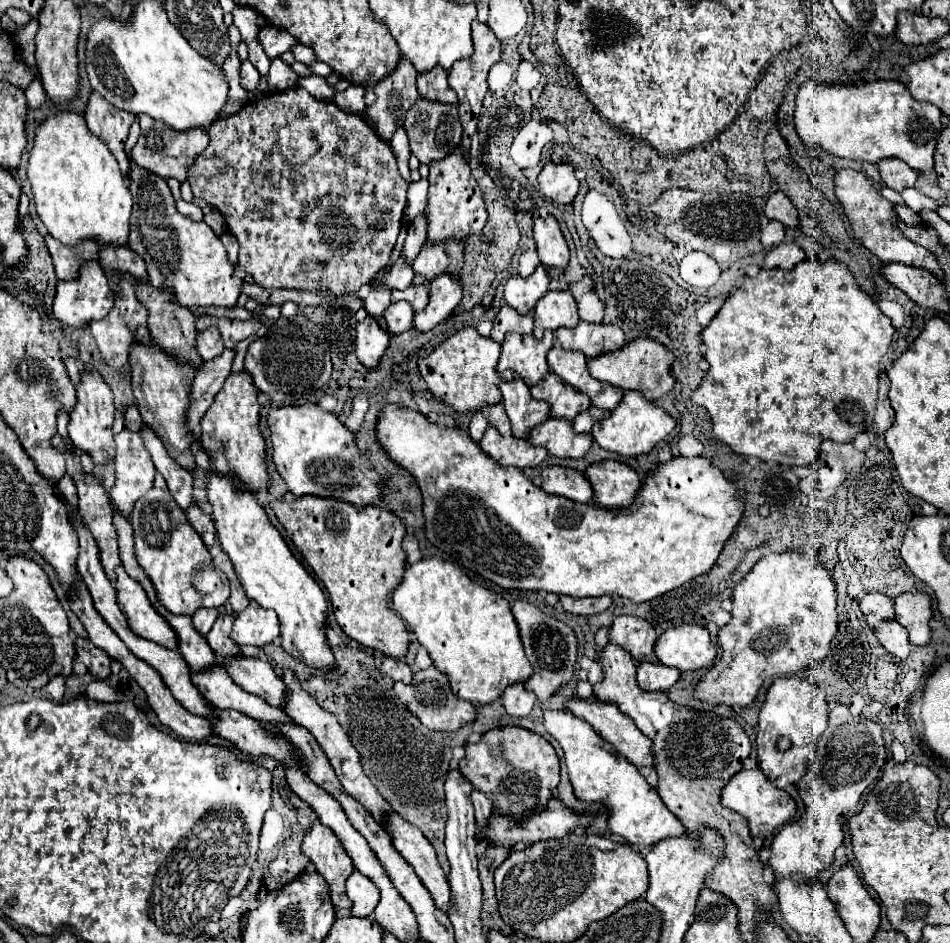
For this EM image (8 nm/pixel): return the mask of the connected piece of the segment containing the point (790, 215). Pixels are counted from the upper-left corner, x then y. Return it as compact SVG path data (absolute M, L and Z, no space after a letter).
M774 192L768 202L766 202L766 216L770 220L778 220L784 226L790 228L798 228L798 210L794 208L794 204L788 200L788 196L784 196L784 192Z

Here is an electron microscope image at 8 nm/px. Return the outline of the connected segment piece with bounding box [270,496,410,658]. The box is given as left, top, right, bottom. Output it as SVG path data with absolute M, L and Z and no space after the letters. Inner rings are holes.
M300 496L292 502L272 500L270 508L274 510L278 522L284 526L286 534L292 538L294 546L300 550L304 560L310 564L314 574L328 590L340 628L352 640L360 642L366 648L380 650L394 658L402 658L410 642L406 622L388 606L388 594L400 584L406 568L406 554L402 550L402 538L406 534L406 528L402 520L382 506L356 508L354 504L342 500L324 500L322 496Z

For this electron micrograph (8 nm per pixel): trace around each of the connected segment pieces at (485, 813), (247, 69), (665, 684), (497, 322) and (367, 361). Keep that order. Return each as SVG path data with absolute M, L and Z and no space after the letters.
M472 790L472 804L474 804L474 808L476 808L476 822L478 822L478 826L480 824L484 824L484 820L490 816L490 812L492 812L492 802L484 796L484 794L480 794L480 790Z
M242 62L242 68L240 68L240 84L246 92L254 92L258 82L260 82L260 72L256 72L256 68L250 64L250 62Z
M638 664L638 684L642 690L666 692L680 678L680 670L664 664Z
M502 306L498 316L494 318L494 328L492 328L492 338L496 342L502 342L508 332L520 332L520 334L532 334L534 318L528 314L518 314L510 306Z
M366 316L366 320L362 320L356 330L356 356L366 368L374 368L388 348L390 334L382 330L372 316Z

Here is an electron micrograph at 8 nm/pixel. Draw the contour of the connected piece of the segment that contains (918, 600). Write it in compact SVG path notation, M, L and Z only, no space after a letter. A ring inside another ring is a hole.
M906 592L906 594L900 594L894 602L896 602L896 620L908 630L910 642L916 644L916 646L926 646L930 642L928 620L932 618L932 600L930 600L930 596L922 594L922 592Z

